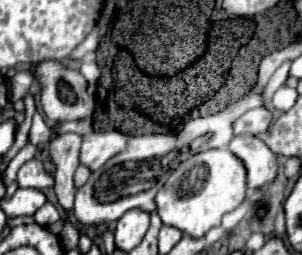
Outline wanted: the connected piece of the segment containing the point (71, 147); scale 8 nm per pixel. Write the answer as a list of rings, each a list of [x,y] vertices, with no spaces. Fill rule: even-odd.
[[[74,132],[60,134],[56,140],[50,142],[50,158],[56,164],[54,190],[58,194],[58,204],[64,206],[66,210],[72,208],[72,204],[74,204],[76,188],[74,188],[72,176],[74,176],[74,170],[80,162],[78,160],[80,158],[80,144],[82,144],[82,136],[74,134]]]

